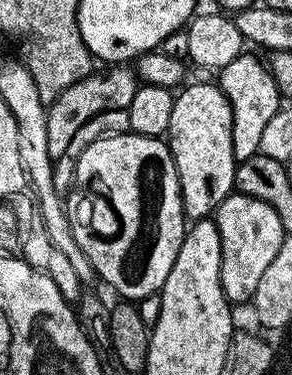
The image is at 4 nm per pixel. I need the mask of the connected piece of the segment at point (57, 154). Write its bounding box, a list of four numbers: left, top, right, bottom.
[46,66,139,161]

